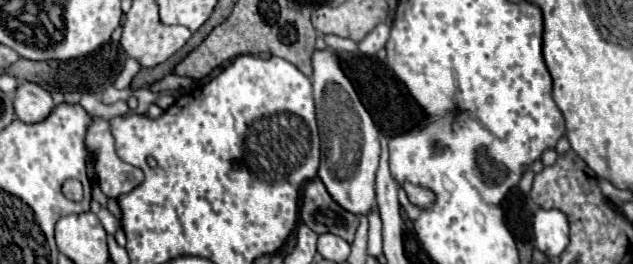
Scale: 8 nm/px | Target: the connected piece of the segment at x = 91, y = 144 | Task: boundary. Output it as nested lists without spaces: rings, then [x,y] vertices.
[[[92,116],[92,124],[86,128],[86,150],[94,158],[94,172],[98,176],[98,186],[108,198],[118,198],[134,190],[144,174],[122,162],[114,150],[114,138],[108,120]]]

